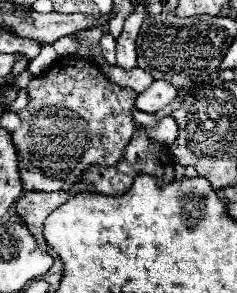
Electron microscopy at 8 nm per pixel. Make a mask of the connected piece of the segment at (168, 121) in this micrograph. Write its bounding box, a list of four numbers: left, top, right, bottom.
[134,109,178,145]

